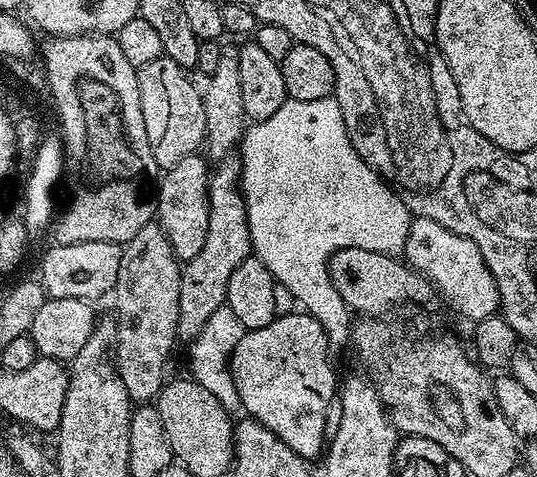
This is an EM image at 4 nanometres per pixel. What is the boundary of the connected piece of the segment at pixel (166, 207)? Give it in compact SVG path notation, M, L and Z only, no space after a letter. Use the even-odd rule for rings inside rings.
M194 154L164 169L155 188L155 220L167 234L177 259L184 262L195 258L207 239L207 214L209 213L209 178L211 168L206 157Z

